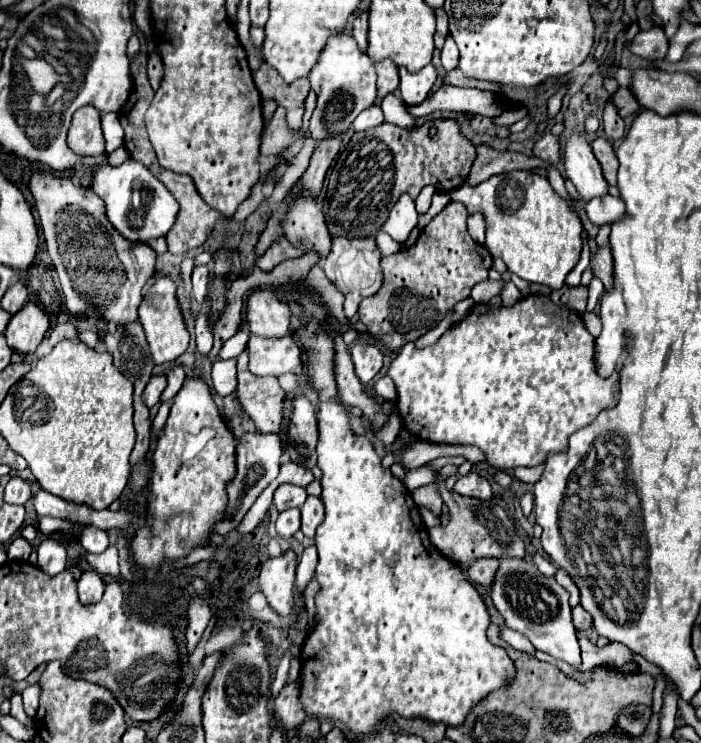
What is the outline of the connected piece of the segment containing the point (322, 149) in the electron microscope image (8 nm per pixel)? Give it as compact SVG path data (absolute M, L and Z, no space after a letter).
M343 135L339 137L331 137L327 141L321 141L311 157L311 163L305 171L305 177L303 177L303 189L317 195L321 191L321 185L323 185L323 177L331 165L331 161L335 159L337 151L339 151L339 145L341 145L341 139Z

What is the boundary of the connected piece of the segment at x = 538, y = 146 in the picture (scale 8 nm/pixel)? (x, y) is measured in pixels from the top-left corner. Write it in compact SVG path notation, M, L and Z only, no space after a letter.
M545 133L533 147L533 155L539 159L549 159L551 163L559 161L559 139L551 133Z

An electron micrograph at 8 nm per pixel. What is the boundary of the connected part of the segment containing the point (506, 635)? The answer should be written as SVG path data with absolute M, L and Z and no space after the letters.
M501 625L501 627L499 627L499 635L501 635L501 639L503 639L505 643L509 643L513 649L519 649L519 651L531 653L531 655L535 653L535 647L531 645L531 641L529 641L527 637L523 637L519 631L513 631L513 629Z

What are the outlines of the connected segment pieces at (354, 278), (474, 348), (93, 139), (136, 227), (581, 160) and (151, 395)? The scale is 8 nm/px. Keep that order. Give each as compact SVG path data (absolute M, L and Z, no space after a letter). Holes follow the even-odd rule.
M369 235L367 239L351 239L351 237L333 237L333 247L323 261L323 271L325 275L337 285L337 289L345 295L343 311L347 319L356 315L359 303L365 297L371 297L379 291L383 283L383 273L379 267L381 253L375 243L375 235Z
M529 295L515 303L513 307L501 307L501 309L491 309L483 303L473 305L469 315L457 323L453 329L441 335L441 339L425 349L415 349L413 343L407 343L401 347L401 351L395 355L387 375L395 381L397 387L397 407L399 407L399 417L405 425L405 429L419 437L421 441L431 441L431 443L463 443L463 445L475 445L487 455L487 463L497 469L511 471L513 467L533 467L541 465L549 453L559 453L567 449L567 439L581 427L587 427L599 411L615 407L619 399L619 375L615 373L611 379L601 379L595 371L595 339L589 335L585 329L581 317L565 307L555 305L549 297L545 295ZM437 437L467 437L463 441L437 441Z
M87 105L75 111L67 143L77 155L101 155L105 151L99 111L95 107Z
M127 159L119 167L111 167L107 163L99 165L97 171L91 175L91 189L103 199L107 219L111 219L111 225L129 241L139 239L153 239L153 237L165 237L167 231L173 227L179 203L171 199L171 193L165 189L159 179L139 161Z
M573 133L563 147L563 163L565 173L571 183L577 187L583 201L589 201L599 195L607 195L607 181L599 169L599 161L595 159L591 145L579 133Z
M163 373L153 375L153 377L151 377L151 381L147 383L145 391L143 391L143 403L145 403L147 407L153 407L155 403L159 403L159 397L161 397L161 393L163 393L165 385L167 385L167 379L165 379L165 375L163 375Z

